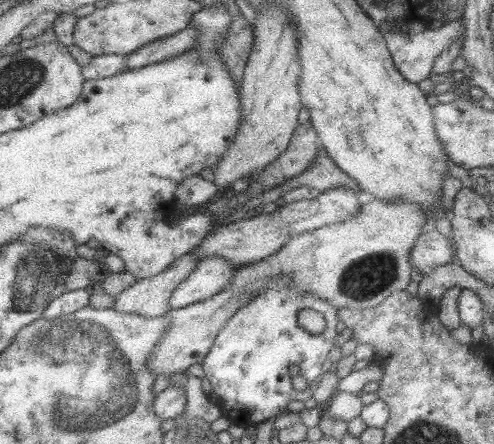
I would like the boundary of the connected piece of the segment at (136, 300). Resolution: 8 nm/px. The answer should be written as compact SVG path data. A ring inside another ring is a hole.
M196 248L176 258L164 272L137 280L116 296L114 310L128 314L140 314L144 318L156 318L167 314L170 308L170 297L182 281L198 265Z

